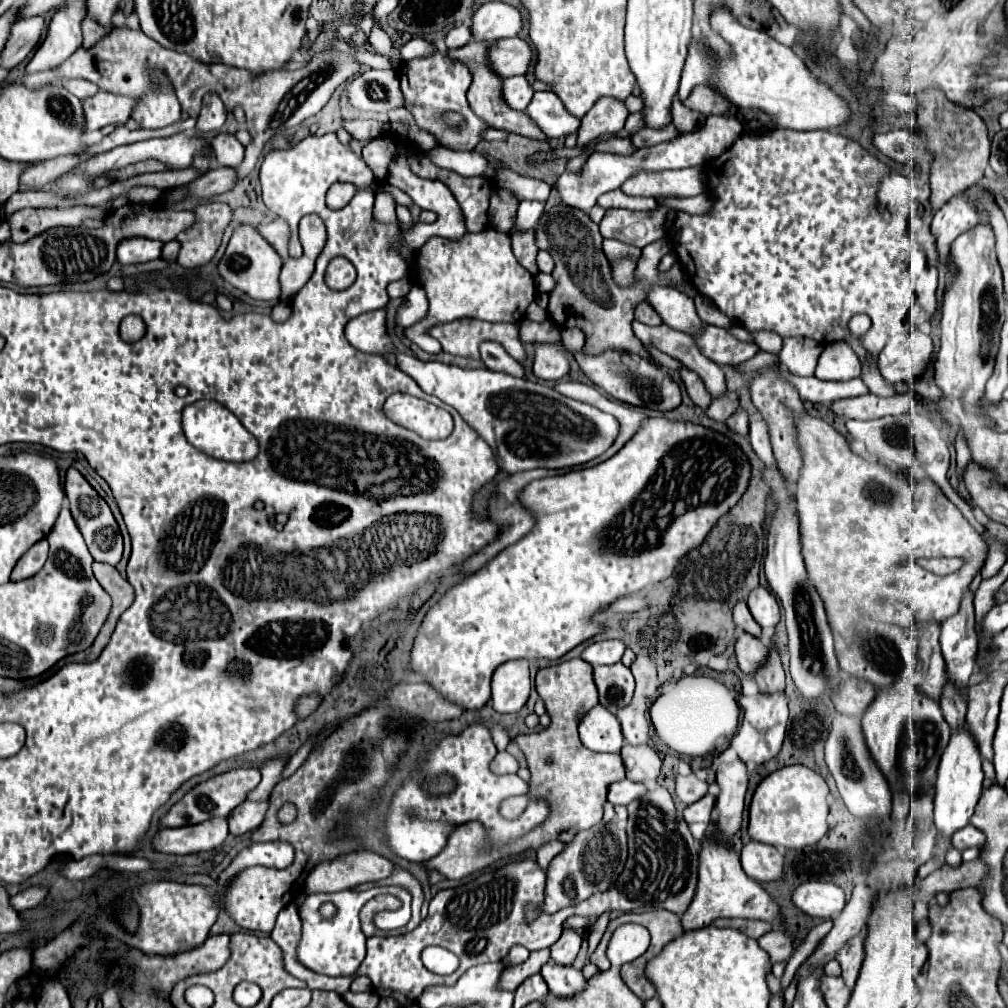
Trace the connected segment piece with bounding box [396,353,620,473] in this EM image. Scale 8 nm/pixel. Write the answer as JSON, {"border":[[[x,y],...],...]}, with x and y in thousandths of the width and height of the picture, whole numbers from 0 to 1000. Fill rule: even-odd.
{"border":[[[401,350],[393,352],[393,360],[417,380],[421,390],[433,392],[437,398],[450,404],[488,443],[494,463],[502,469],[577,461],[597,451],[613,434],[615,422],[611,414],[583,400],[563,396],[542,382],[506,374],[504,370],[488,370],[486,366],[458,366],[452,362],[419,358]]]}

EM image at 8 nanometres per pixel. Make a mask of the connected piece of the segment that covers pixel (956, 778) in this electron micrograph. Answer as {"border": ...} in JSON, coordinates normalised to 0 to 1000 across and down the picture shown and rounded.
{"border":[[[952,721],[944,725],[942,735],[935,747],[933,759],[931,759],[931,773],[929,773],[929,791],[927,791],[927,816],[933,824],[929,846],[931,850],[937,850],[938,842],[944,838],[942,828],[962,816],[962,809],[966,807],[966,801],[974,787],[974,751],[970,749],[970,739],[966,729],[962,729],[960,721]]]}

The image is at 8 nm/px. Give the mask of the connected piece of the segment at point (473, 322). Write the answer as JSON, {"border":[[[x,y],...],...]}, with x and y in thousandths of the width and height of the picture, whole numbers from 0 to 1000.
{"border":[[[452,316],[446,320],[437,320],[425,326],[425,332],[438,340],[438,346],[448,352],[476,356],[476,340],[492,338],[504,352],[512,358],[522,356],[522,346],[516,338],[514,322],[510,320],[486,320],[476,316]]]}

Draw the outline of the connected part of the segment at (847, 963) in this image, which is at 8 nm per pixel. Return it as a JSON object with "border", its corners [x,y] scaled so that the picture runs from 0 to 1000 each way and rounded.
{"border":[[[857,924],[853,928],[849,928],[847,932],[843,932],[829,947],[829,951],[833,953],[835,959],[835,971],[839,975],[841,981],[847,979],[849,969],[853,965],[855,959],[855,951],[857,951]]]}

